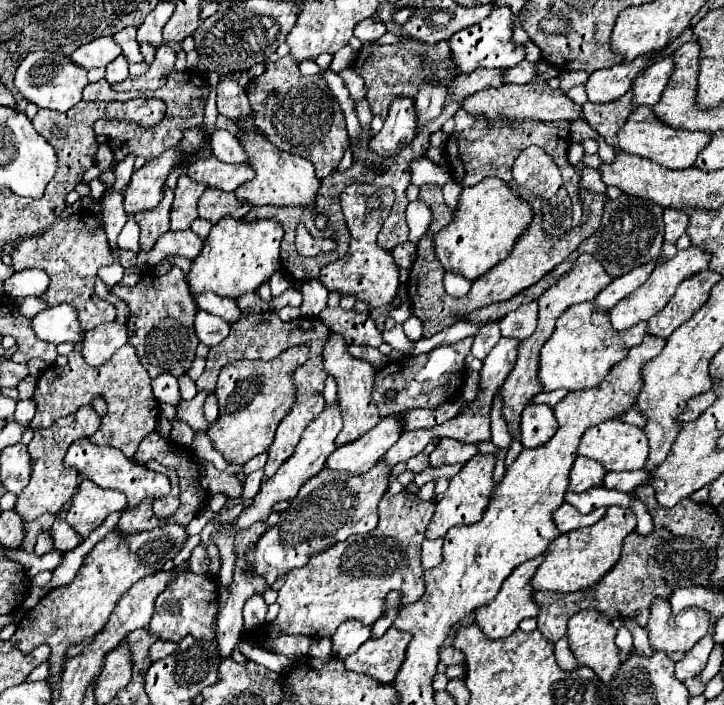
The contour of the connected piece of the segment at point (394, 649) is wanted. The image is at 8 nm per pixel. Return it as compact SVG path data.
M389 627L383 637L367 639L353 655L345 657L345 669L355 673L367 673L379 683L393 683L403 659L411 635Z

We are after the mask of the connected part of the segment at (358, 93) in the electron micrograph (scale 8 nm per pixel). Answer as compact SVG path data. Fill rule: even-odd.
M347 67L347 69L343 69L341 73L339 73L339 77L343 79L343 83L345 83L345 87L349 89L349 95L351 95L351 99L355 101L355 105L359 103L359 101L363 101L363 99L367 99L367 89L365 89L365 83L363 83L363 79L351 69L351 67Z

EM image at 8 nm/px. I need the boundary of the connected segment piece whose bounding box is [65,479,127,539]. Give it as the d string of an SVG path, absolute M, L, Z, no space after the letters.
M83 479L73 497L71 509L67 511L65 521L87 539L93 529L97 529L111 513L125 509L125 495L115 489L101 489L89 479Z

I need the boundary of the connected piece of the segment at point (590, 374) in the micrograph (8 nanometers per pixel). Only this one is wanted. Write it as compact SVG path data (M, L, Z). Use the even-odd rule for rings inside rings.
M579 303L569 307L559 319L553 335L541 349L541 363L539 363L539 381L543 391L567 389L567 391L581 391L597 387L607 371L625 359L627 351L633 345L643 341L647 331L647 323L637 323L633 329L615 331L607 319L607 313L595 311L591 303Z

